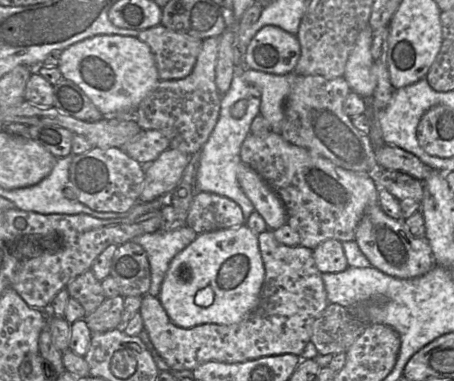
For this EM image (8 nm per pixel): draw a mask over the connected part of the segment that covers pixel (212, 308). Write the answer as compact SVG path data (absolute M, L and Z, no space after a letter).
M242 224L237 227L198 234L196 239L179 252L170 262L158 298L169 319L180 328L190 329L202 324L232 325L242 321L258 305L264 277L265 269L259 250L258 234L255 234L245 224Z

